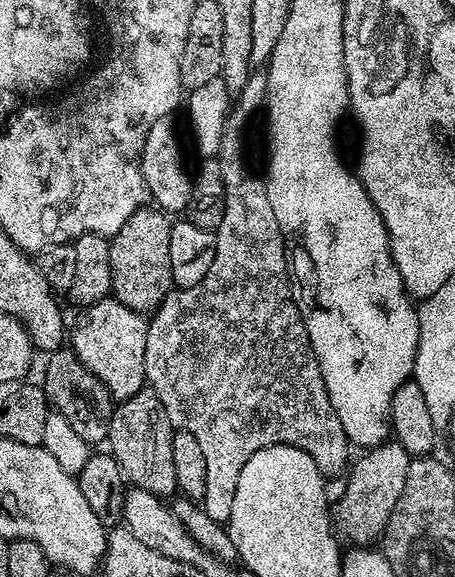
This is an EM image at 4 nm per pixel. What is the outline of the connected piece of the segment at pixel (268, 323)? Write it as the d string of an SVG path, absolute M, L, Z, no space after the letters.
M264 70L253 71L252 75L248 77L246 86L235 99L234 107L229 112L228 121L224 127L224 138L227 142L220 148L219 162L222 166L222 178L226 186L226 214L222 214L222 222L214 229L216 234L214 266L210 266L206 278L202 278L202 282L198 282L198 286L176 288L169 292L155 312L151 313L148 320L148 333L146 334L145 381L158 394L173 429L189 432L194 434L194 438L198 438L198 442L202 446L202 454L206 457L206 494L202 501L202 507L206 514L210 514L210 518L214 518L214 522L222 525L227 525L230 518L230 506L234 502L234 490L238 490L238 474L242 474L242 466L246 466L250 454L254 454L266 446L289 444L298 450L306 450L306 454L310 454L310 458L314 458L314 466L318 466L318 470L326 478L343 477L350 464L350 455L348 456L350 445L346 438L346 430L342 430L342 422L338 422L338 414L334 414L334 406L330 406L330 394L326 394L326 382L322 382L320 364L310 346L310 338L300 313L300 307L294 299L294 288L290 283L288 254L284 250L284 235L278 226L278 218L274 218L274 206L270 206L268 185L261 177L259 180L252 173L251 166L243 160L244 144L240 139L247 134L248 127L256 120L256 115L259 112L261 115L267 99L268 73Z

